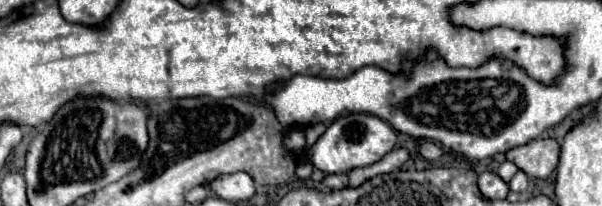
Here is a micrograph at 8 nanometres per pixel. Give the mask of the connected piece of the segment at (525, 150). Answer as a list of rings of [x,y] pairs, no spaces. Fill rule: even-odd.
[[[534,139],[510,149],[506,153],[506,161],[512,161],[530,179],[548,179],[558,165],[558,155],[560,145],[554,139]]]

